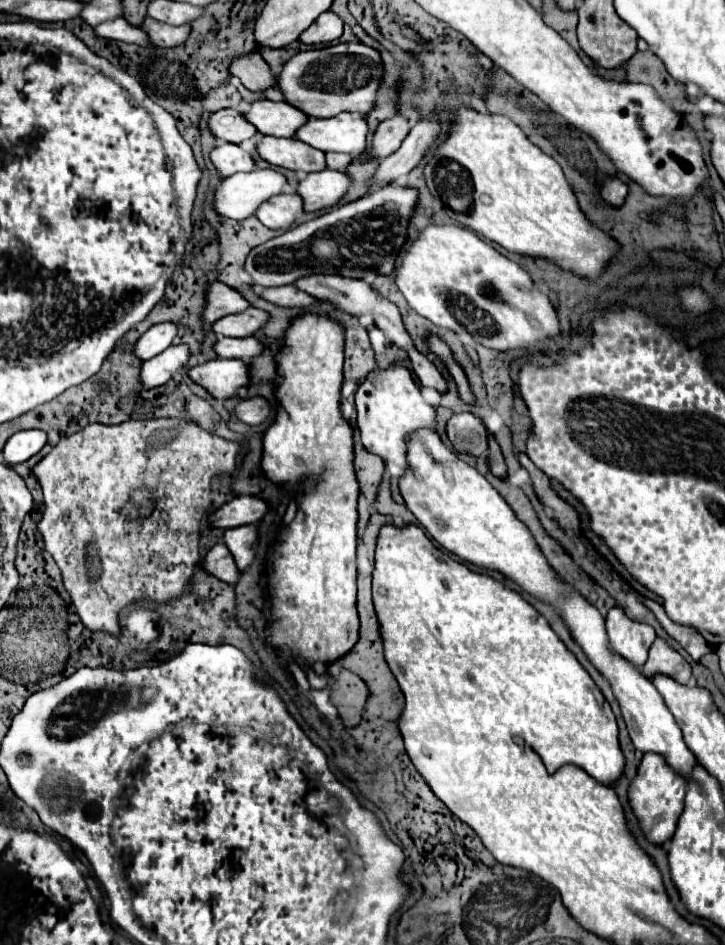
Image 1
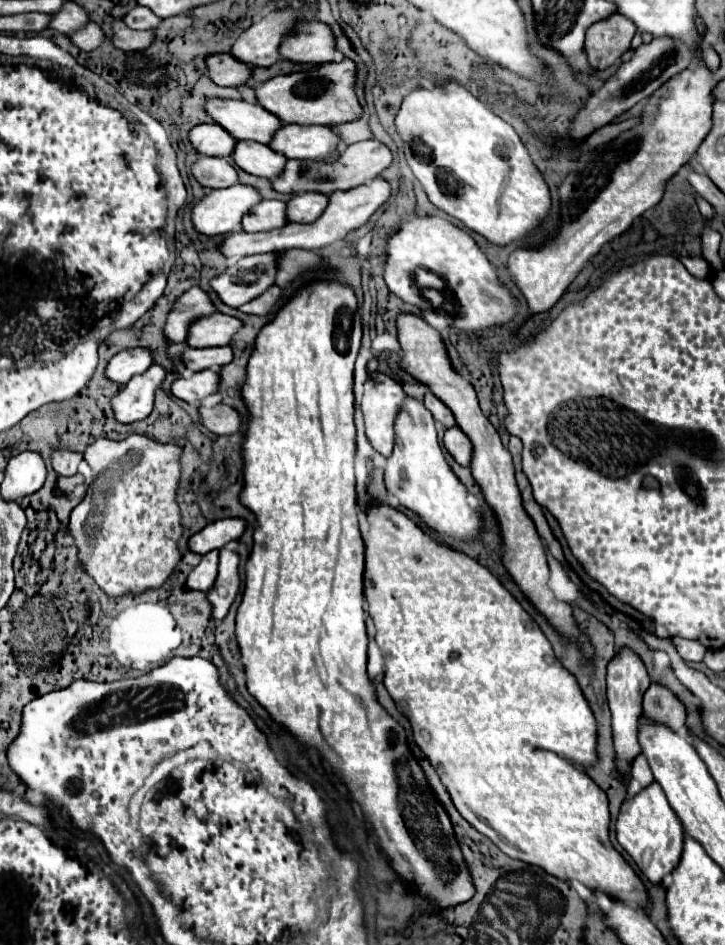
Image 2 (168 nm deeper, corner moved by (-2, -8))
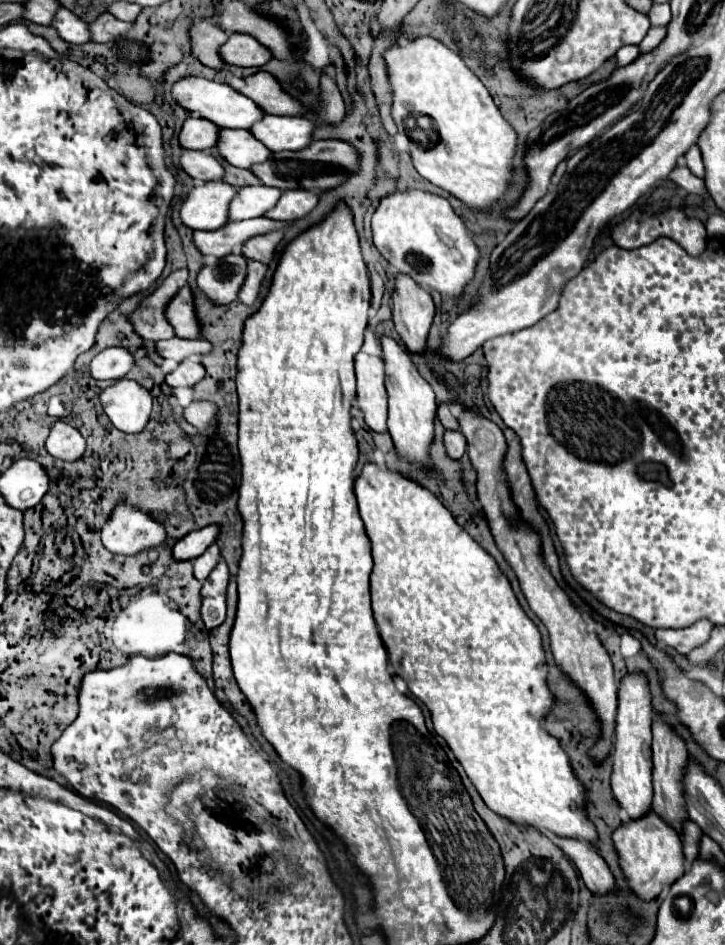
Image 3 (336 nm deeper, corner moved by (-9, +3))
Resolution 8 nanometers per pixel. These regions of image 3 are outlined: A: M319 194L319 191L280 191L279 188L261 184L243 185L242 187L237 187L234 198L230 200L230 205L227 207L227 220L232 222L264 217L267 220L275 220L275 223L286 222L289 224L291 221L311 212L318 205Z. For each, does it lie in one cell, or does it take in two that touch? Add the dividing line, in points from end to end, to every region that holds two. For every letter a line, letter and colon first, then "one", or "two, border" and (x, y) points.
A: two, border (282, 191), (275, 204), (267, 209), (262, 216)

